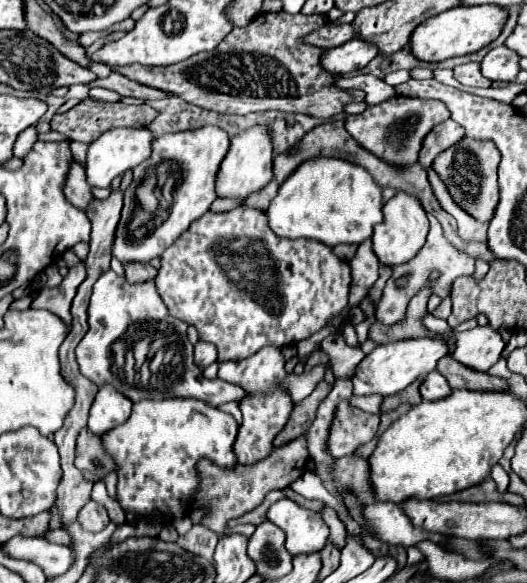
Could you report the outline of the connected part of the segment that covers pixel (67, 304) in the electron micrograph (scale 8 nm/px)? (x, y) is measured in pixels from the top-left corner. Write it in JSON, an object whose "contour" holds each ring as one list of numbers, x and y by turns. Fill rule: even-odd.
{"contour":[[79,262,77,266,69,268,69,274,63,278,63,282,55,288,41,288,39,296,33,300,33,308,39,310,49,310,55,316,63,320,63,324,69,328,71,326,71,300,77,292,77,286,85,280,85,266]]}

